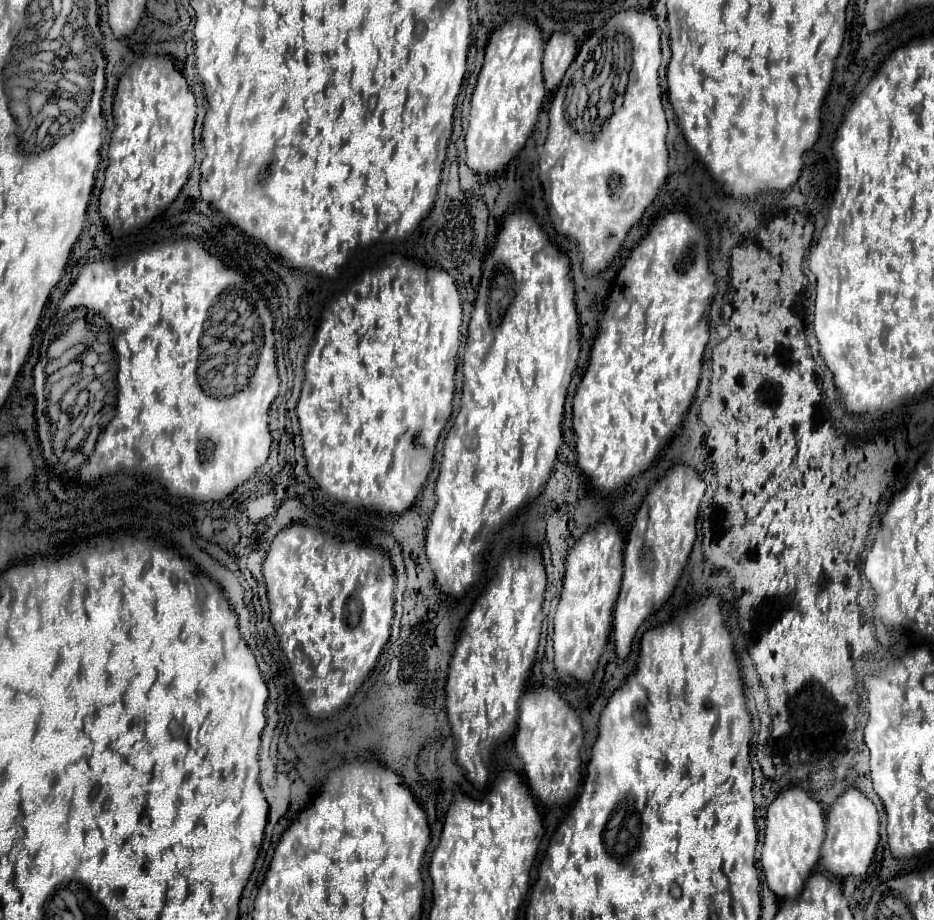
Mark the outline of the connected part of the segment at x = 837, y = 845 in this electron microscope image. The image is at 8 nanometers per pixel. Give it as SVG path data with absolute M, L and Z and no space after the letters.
M858 789L844 791L828 811L826 817L826 841L822 845L822 865L834 877L860 877L868 871L876 845L880 841L880 821L876 805Z

